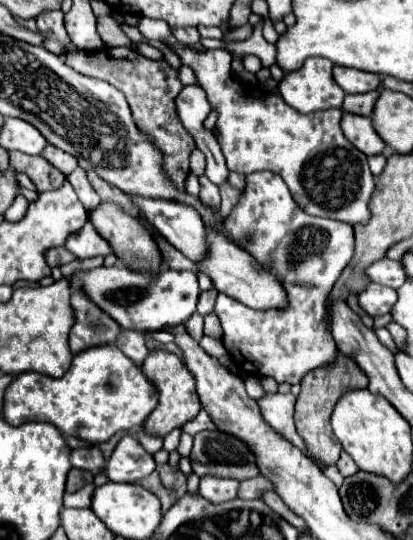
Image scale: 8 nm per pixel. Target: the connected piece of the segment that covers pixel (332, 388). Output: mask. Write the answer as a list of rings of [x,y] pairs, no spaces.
[[[337,351],[337,359],[331,365],[323,365],[319,369],[309,371],[301,381],[301,393],[295,405],[297,433],[305,439],[307,449],[327,465],[335,465],[341,453],[341,443],[331,429],[331,411],[337,399],[343,395],[343,391],[361,389],[361,387],[367,387],[367,375],[359,369],[359,365],[351,357],[343,355],[341,351]]]

